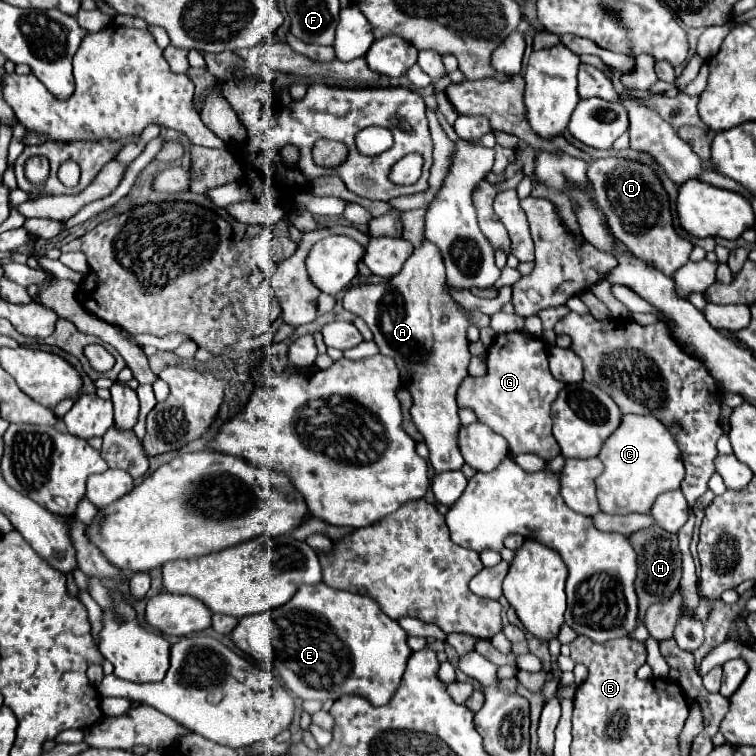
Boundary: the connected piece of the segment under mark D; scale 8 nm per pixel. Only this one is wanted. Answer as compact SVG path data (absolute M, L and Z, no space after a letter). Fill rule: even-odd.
M615 157L589 163L587 173L595 185L595 199L609 221L611 233L621 239L635 257L647 261L651 267L659 269L667 277L673 277L673 273L689 261L693 245L689 239L683 239L675 233L667 193L655 173L637 161Z

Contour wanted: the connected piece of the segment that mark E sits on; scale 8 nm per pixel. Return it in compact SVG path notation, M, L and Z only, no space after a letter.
M317 585L311 587L307 593L295 593L293 599L283 607L271 609L269 617L273 621L273 657L269 665L277 669L285 687L291 689L297 697L335 701L341 695L355 693L367 697L373 705L385 705L399 687L407 657L411 655L411 649L405 643L407 635L403 633L399 623L387 617L369 597Z

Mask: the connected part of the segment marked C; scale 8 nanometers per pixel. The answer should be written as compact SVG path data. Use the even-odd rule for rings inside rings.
M621 415L619 427L603 443L597 457L605 465L603 473L595 479L599 509L609 515L649 513L657 495L679 489L685 477L679 447L655 417Z

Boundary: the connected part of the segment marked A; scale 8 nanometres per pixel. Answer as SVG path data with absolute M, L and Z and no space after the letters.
M423 239L421 247L413 251L395 277L377 285L351 285L343 297L343 307L361 317L373 331L373 341L379 351L395 359L401 371L401 383L413 397L411 417L425 437L435 473L461 469L465 461L457 443L461 421L457 415L455 391L463 377L467 377L467 365L471 361L467 329L473 323L469 311L449 293L439 247Z

